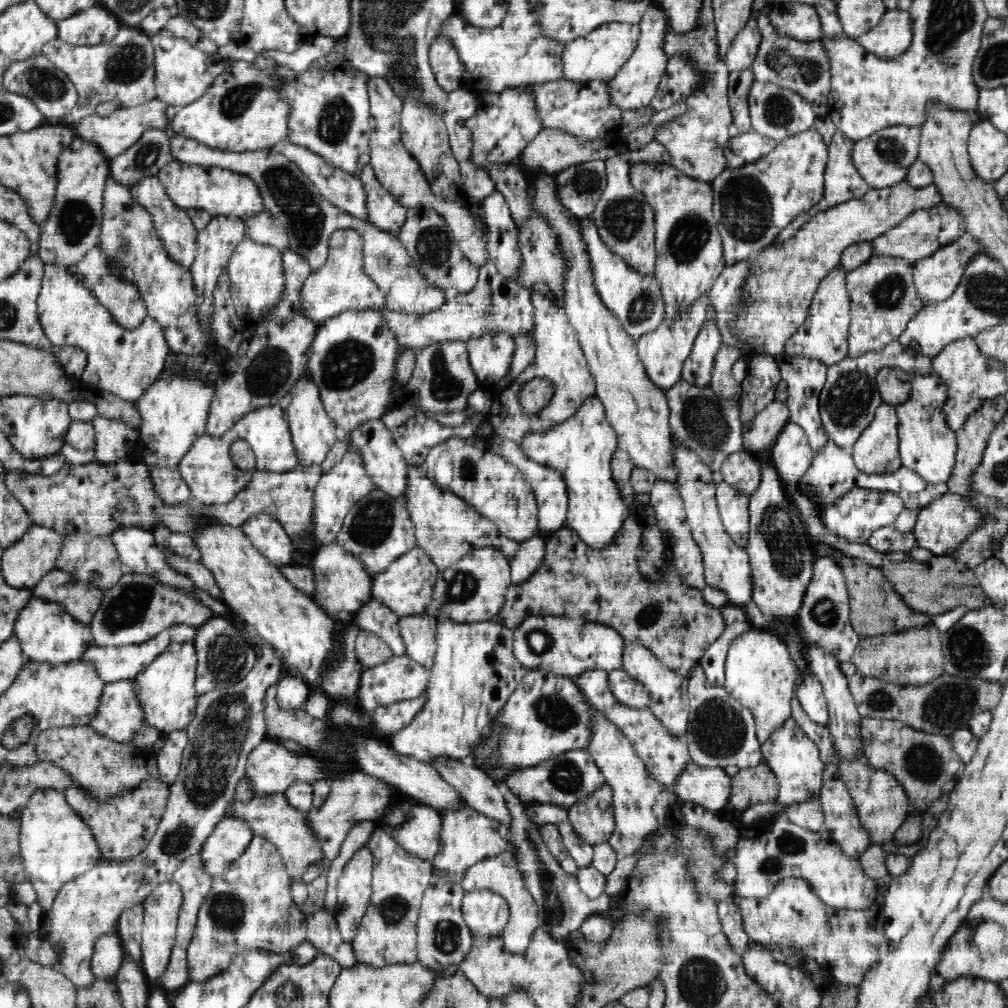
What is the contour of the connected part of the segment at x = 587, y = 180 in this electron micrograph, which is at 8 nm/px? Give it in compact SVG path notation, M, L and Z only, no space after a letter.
M584 161L555 176L555 192L561 206L580 219L590 217L607 185L605 161Z

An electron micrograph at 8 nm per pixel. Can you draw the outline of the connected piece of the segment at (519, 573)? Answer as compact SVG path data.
M536 534L519 542L515 555L509 560L512 584L522 584L522 581L534 576L545 555L545 540L546 536Z

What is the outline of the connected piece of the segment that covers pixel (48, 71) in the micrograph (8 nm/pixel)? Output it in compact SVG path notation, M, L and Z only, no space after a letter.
M42 54L9 62L1 80L7 91L26 96L46 117L66 118L79 104L79 93L74 83Z

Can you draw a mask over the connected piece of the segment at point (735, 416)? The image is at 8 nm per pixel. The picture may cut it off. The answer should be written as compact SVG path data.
M681 379L669 390L664 390L670 411L671 431L682 449L696 453L712 470L720 470L730 454L743 450L743 426L740 421L740 400L720 399L708 395L704 388Z

